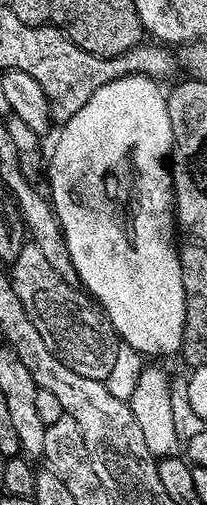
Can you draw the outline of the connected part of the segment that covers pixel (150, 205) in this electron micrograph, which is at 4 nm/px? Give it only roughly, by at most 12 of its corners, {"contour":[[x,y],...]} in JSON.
{"contour":[[162,86],[95,91],[47,157],[78,282],[124,344],[181,348]]}

